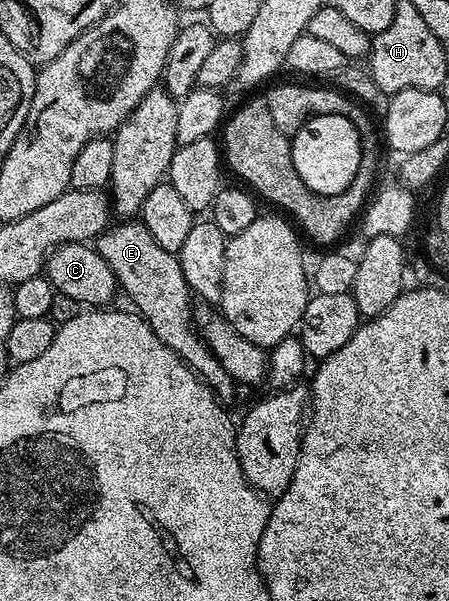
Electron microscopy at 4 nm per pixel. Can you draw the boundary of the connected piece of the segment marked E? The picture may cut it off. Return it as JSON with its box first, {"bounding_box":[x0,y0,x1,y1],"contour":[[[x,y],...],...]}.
{"bounding_box":[96,221,236,401],"contour":[[[118,221],[102,232],[96,240],[96,249],[104,261],[108,261],[108,269],[118,278],[118,286],[123,292],[130,294],[133,310],[141,315],[146,323],[189,365],[190,370],[208,384],[219,400],[227,401],[234,395],[236,384],[234,378],[220,365],[220,361],[212,353],[212,349],[202,340],[194,322],[194,307],[190,286],[184,281],[184,273],[180,269],[180,261],[175,252],[156,245],[156,237],[148,233],[141,221]]]}

